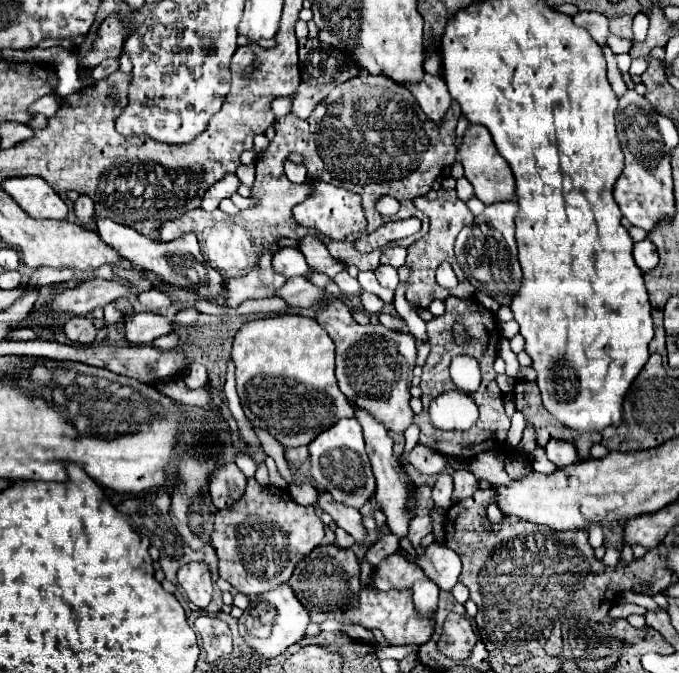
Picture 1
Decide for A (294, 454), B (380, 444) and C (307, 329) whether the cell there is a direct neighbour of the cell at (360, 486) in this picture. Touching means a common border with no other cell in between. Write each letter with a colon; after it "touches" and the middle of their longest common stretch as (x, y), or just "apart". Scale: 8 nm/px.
A: touches (308, 452)
B: touches (366, 453)
C: touches (328, 427)

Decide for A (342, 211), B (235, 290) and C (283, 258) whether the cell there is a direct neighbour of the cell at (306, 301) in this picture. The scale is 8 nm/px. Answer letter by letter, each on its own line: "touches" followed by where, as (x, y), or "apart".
A: apart
B: touches (282, 287)
C: touches (297, 276)

